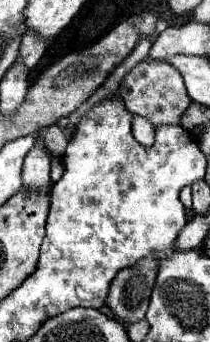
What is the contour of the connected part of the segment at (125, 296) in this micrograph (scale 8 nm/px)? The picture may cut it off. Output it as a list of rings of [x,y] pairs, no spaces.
[[[145,257],[133,267],[121,269],[111,281],[105,305],[121,323],[141,321],[147,313],[151,289],[157,275],[157,261]]]

